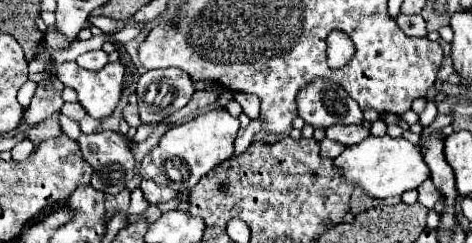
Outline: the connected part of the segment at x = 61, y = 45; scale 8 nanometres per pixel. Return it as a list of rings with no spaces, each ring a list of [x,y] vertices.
[[[50,28],[50,30],[46,32],[44,42],[46,42],[52,50],[58,50],[58,52],[68,50],[68,48],[70,48],[70,44],[72,44],[72,42],[68,42],[68,40],[66,40],[66,36],[64,36],[62,32],[58,32],[58,30],[54,30],[54,28]]]

